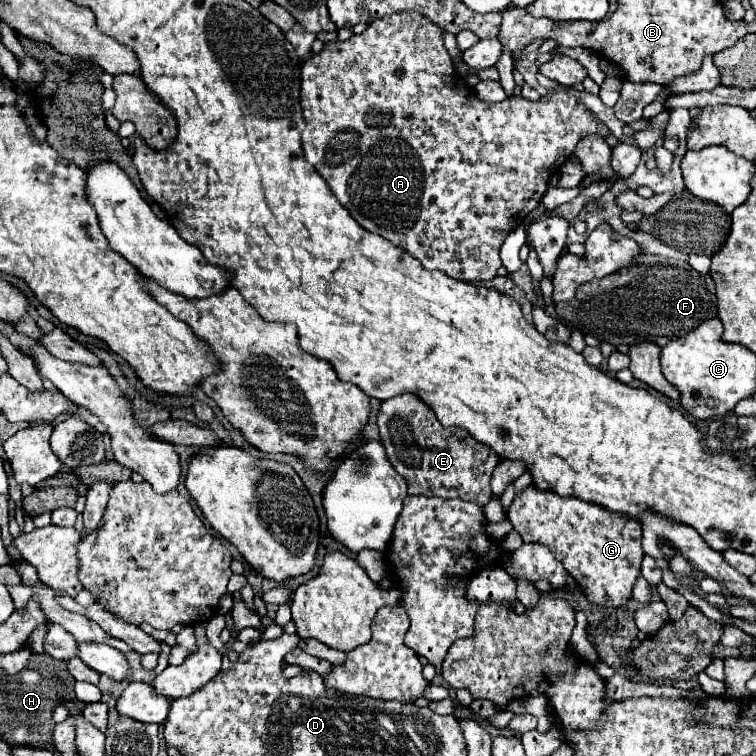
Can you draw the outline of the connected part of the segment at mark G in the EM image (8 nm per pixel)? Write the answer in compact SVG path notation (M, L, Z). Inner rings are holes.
M533 484L515 496L507 510L507 520L521 534L523 542L547 544L591 602L611 608L623 606L631 598L645 556L641 548L641 524L637 520L575 496L559 496L553 490L543 492Z

